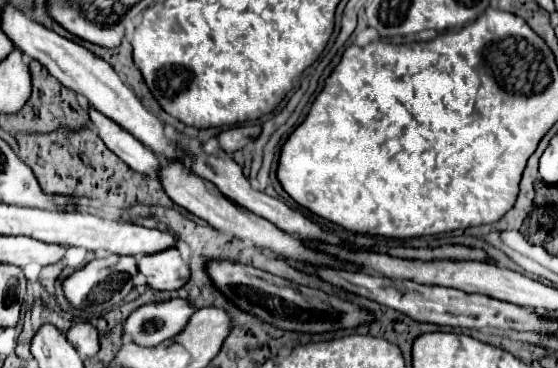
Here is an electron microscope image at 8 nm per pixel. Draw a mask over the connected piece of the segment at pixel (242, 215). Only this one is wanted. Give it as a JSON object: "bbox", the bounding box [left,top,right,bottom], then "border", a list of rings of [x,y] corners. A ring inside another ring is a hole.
{"bbox":[158,157,342,267],"border":[[[160,157],[160,169],[158,169],[158,181],[162,183],[166,195],[178,205],[188,209],[190,213],[194,213],[196,217],[208,221],[212,227],[222,229],[222,231],[230,231],[240,239],[248,239],[252,241],[256,247],[260,249],[268,249],[274,255],[282,255],[286,259],[292,261],[300,261],[300,263],[312,263],[312,265],[334,265],[334,267],[342,267],[340,261],[332,259],[330,255],[322,255],[318,251],[308,251],[304,249],[304,243],[294,237],[284,233],[282,229],[278,229],[276,225],[272,225],[270,221],[250,213],[248,209],[242,209],[240,205],[234,205],[234,201],[230,201],[228,197],[222,197],[220,189],[212,185],[212,181],[206,181],[198,175],[192,173],[192,169],[188,169],[188,165],[184,165],[182,161],[164,161],[164,157]]]}

